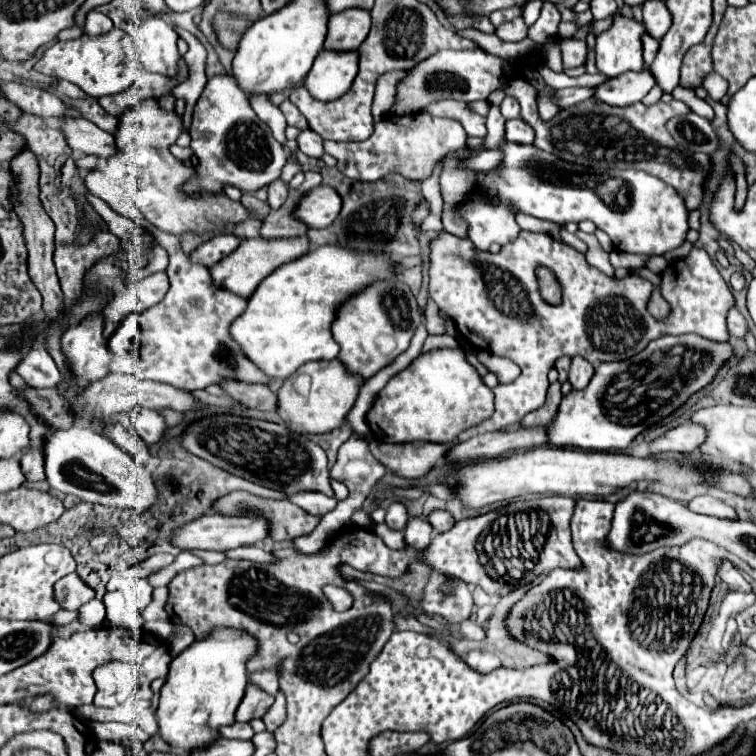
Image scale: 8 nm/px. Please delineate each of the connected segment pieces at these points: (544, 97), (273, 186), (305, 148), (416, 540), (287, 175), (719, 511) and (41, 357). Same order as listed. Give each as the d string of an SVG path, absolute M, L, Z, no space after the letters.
M545 88L539 92L539 118L543 122L549 122L559 112L559 108L549 100L551 92L553 92L553 88Z
M277 178L275 182L271 182L271 184L269 184L269 198L267 198L269 206L277 210L277 208L287 200L287 194L289 194L287 184L285 184L281 178Z
M303 130L299 134L297 142L299 142L299 150L305 152L307 156L321 158L325 154L325 150L323 150L323 138L319 134L315 134L313 130Z
M411 516L407 522L407 528L405 528L407 546L425 550L431 544L431 538L433 538L433 530L431 530L431 524L427 522L427 518Z
M289 156L287 158L287 164L285 164L285 168L283 168L283 174L281 174L281 178L285 180L285 182L289 182L295 174L299 174L301 172L301 164L299 164L299 160L295 158L295 156Z
M701 494L695 496L689 504L689 510L699 512L699 514L707 514L707 516L717 516L717 518L737 518L735 510L731 506L727 506L725 502L709 496L709 494Z
M43 346L33 348L29 354L25 354L23 360L17 364L15 372L31 388L55 388L61 378L55 360L49 356L49 352Z

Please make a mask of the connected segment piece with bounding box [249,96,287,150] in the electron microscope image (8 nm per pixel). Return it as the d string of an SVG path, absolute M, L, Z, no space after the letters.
M253 96L249 102L251 102L253 110L257 112L257 116L271 128L275 140L287 150L287 146L285 146L285 142L287 142L287 138L285 138L287 122L285 122L283 112L281 112L277 106L273 106L267 96Z

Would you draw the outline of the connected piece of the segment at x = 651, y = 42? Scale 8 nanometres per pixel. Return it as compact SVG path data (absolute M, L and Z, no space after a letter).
M643 32L643 58L645 58L645 66L649 66L653 62L657 50L659 50L659 40L655 40L653 36Z

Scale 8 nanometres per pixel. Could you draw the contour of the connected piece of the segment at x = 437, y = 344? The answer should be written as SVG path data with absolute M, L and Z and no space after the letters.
M429 334L423 345L423 352L429 352L433 349L437 348L456 348L458 346L458 342L455 338L445 335L431 335Z

